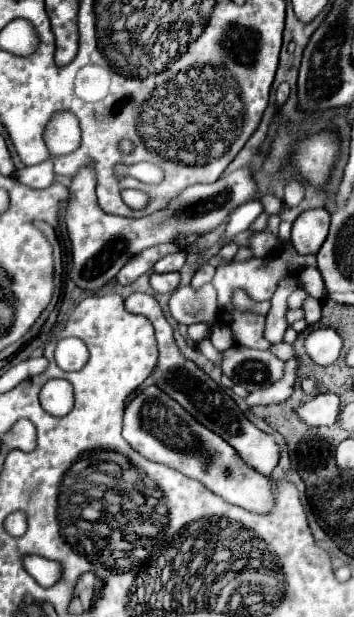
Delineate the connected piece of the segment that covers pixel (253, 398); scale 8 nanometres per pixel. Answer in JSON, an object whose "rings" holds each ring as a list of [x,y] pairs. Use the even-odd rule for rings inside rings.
{"rings":[[[291,358],[285,362],[287,364],[287,372],[283,374],[283,380],[277,380],[275,384],[261,388],[259,392],[249,392],[245,402],[247,406],[257,406],[257,404],[279,404],[283,400],[287,400],[293,392],[293,384],[297,378],[297,358]]]}

